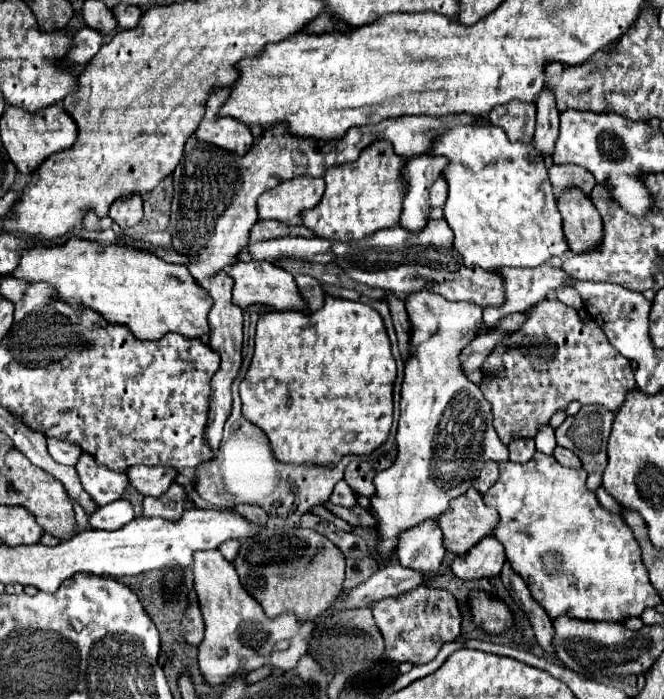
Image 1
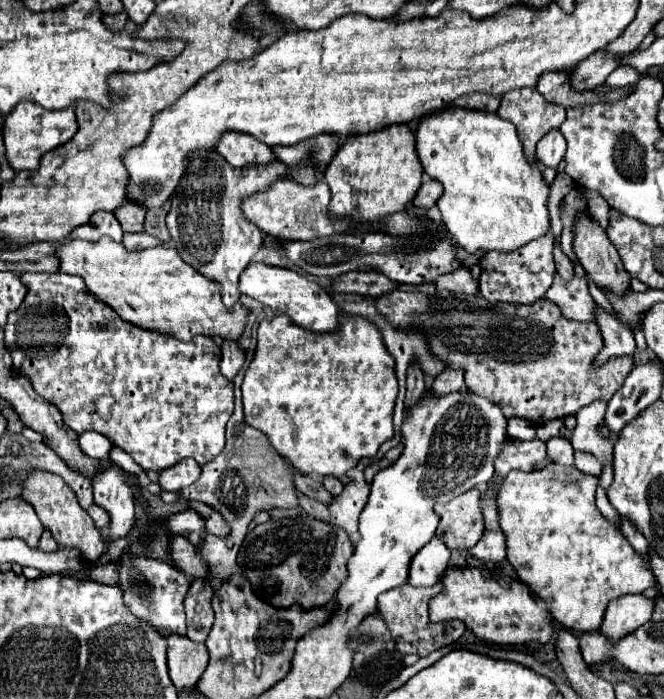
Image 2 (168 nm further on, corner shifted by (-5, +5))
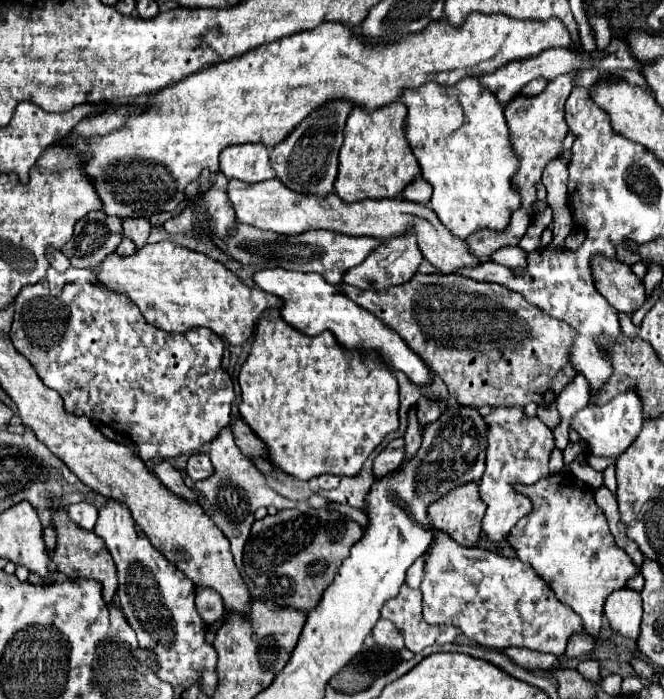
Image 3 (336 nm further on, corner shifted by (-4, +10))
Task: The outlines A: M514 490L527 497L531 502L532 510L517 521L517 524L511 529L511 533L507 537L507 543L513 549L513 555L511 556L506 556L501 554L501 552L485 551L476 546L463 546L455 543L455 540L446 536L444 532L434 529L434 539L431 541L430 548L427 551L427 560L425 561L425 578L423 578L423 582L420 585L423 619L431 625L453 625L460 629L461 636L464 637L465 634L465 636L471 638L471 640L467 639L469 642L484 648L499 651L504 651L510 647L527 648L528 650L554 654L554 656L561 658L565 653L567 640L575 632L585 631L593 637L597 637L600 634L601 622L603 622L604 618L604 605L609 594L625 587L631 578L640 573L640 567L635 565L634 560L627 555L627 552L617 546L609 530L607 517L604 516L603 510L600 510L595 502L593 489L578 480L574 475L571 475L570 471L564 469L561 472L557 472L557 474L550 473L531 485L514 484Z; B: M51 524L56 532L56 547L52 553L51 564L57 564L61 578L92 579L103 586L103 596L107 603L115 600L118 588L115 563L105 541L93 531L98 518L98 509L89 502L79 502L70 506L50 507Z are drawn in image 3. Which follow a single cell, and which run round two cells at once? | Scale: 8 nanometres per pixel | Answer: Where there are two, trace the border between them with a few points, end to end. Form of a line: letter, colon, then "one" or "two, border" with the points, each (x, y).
A: two, border (512, 555), (526, 561), (534, 569), (552, 593), (574, 612), (582, 623), (584, 630)
B: two, border (64, 508), (67, 514), (80, 527), (92, 531)

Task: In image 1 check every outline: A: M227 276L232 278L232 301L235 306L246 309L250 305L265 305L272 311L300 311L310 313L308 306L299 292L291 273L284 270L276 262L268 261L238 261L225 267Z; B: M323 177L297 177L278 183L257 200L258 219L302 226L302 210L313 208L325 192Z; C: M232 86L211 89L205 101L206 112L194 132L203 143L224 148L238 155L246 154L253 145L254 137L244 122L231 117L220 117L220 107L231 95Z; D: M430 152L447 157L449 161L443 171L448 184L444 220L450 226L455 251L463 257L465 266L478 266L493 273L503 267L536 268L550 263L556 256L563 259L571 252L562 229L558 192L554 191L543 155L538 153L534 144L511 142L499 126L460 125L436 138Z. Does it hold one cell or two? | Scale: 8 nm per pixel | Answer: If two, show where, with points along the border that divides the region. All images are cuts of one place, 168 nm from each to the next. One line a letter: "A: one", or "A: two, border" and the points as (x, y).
A: one
B: one
C: one
D: one

